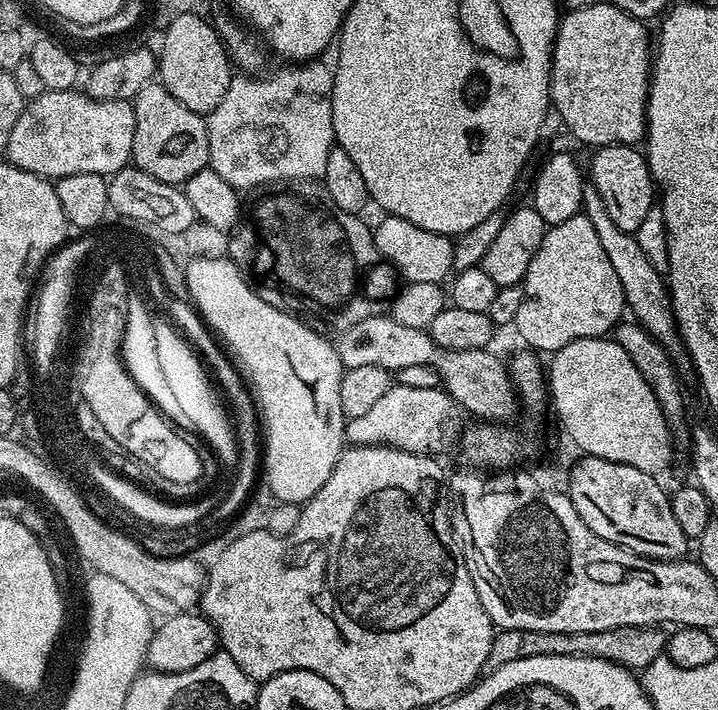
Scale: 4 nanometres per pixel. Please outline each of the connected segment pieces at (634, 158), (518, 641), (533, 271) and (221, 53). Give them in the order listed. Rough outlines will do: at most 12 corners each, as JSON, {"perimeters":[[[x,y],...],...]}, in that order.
{"perimeters":[[[593,152],[591,187],[618,230],[634,234],[654,206],[645,153]],[[659,627],[506,628],[487,669],[518,658],[592,656],[643,670],[667,649]],[[587,214],[545,231],[514,331],[540,354],[607,337],[622,282]],[[195,11],[163,29],[158,80],[186,110],[222,102],[234,64]]]}

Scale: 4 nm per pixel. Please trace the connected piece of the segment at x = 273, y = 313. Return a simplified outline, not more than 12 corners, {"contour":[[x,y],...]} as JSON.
{"contour":[[223,255],[191,303],[254,393],[281,504],[346,447],[333,341],[262,302]]}

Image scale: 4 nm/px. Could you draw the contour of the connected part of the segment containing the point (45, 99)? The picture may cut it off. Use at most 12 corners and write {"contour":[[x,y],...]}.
{"contour":[[44,91],[7,163],[49,182],[129,167],[134,110]]}

